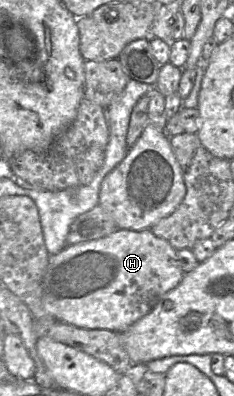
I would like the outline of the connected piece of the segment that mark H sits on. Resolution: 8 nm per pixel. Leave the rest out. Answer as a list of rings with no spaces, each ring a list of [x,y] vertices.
[[[117,229],[103,238],[67,245],[59,253],[49,256],[49,262],[41,280],[41,298],[47,313],[58,321],[84,329],[105,329],[114,332],[124,332],[147,315],[167,292],[177,287],[184,275],[177,259],[177,251],[166,240],[155,236],[150,229],[141,231]]]

